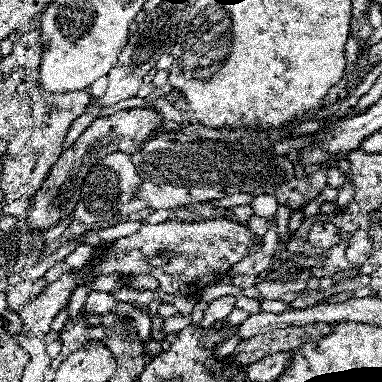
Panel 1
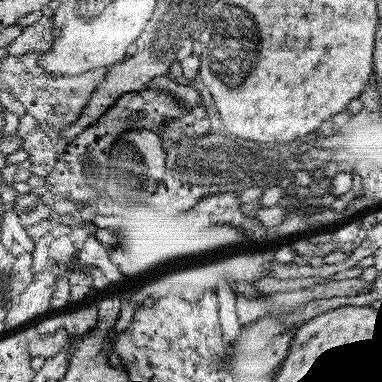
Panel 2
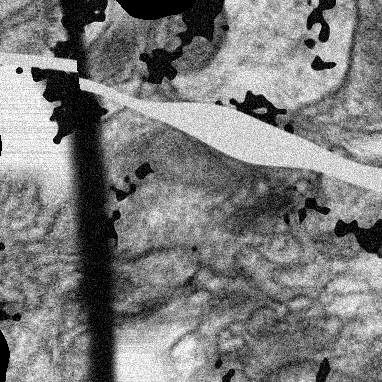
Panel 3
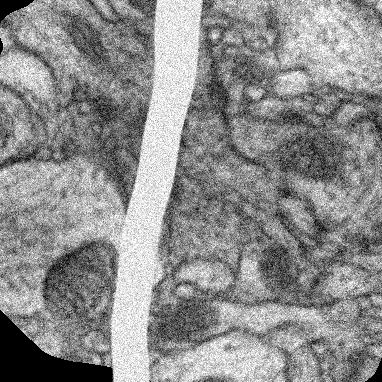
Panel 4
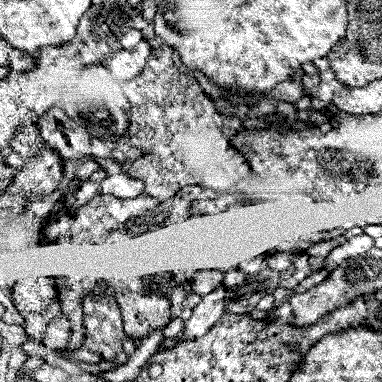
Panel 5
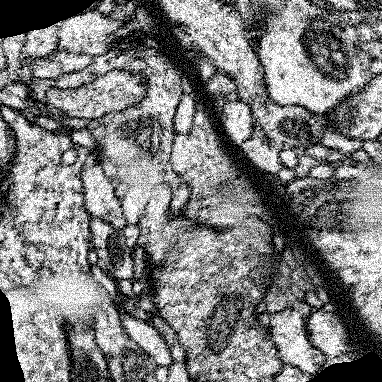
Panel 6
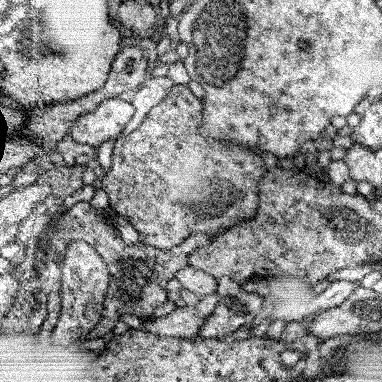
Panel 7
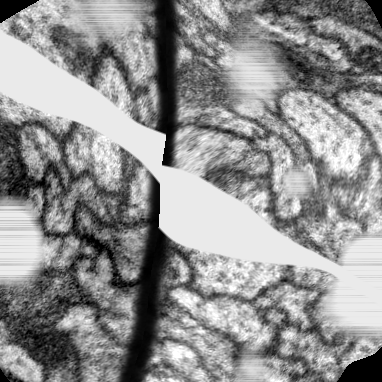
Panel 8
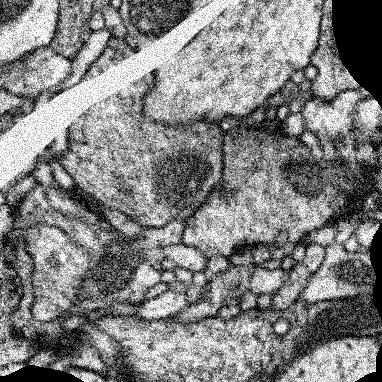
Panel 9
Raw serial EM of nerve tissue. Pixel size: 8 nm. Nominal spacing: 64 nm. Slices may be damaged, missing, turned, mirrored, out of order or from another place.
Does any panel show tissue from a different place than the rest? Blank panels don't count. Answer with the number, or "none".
8

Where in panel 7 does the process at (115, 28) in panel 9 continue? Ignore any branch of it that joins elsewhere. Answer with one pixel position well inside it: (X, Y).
(177, 73)

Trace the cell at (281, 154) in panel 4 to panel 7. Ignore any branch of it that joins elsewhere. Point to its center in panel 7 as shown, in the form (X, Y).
(138, 272)

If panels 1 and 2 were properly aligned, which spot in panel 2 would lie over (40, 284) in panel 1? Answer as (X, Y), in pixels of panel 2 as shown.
(62, 244)

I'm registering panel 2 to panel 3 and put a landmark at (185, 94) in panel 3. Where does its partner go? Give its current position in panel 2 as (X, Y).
(225, 121)

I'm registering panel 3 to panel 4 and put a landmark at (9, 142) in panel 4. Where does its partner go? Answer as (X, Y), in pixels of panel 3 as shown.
(358, 95)

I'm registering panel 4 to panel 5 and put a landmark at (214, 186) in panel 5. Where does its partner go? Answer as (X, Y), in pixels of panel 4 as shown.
(227, 132)

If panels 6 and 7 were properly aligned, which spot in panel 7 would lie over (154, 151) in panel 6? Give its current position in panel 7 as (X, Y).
(156, 264)

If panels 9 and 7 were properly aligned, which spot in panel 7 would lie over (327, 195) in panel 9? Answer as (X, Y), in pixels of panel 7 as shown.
(364, 242)

